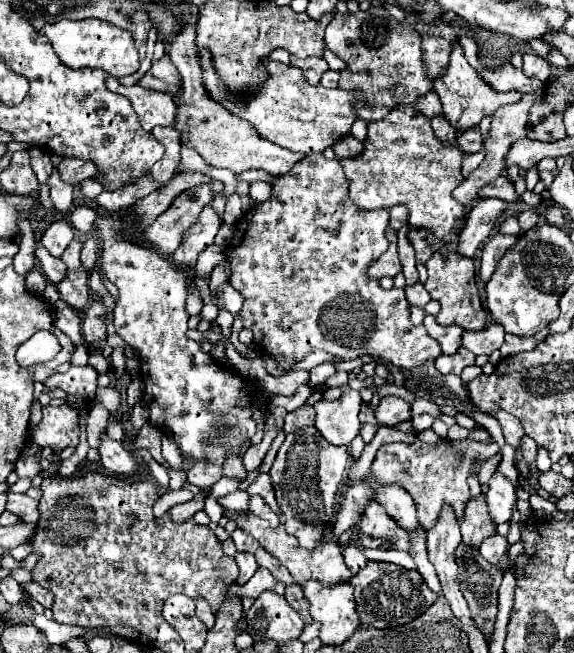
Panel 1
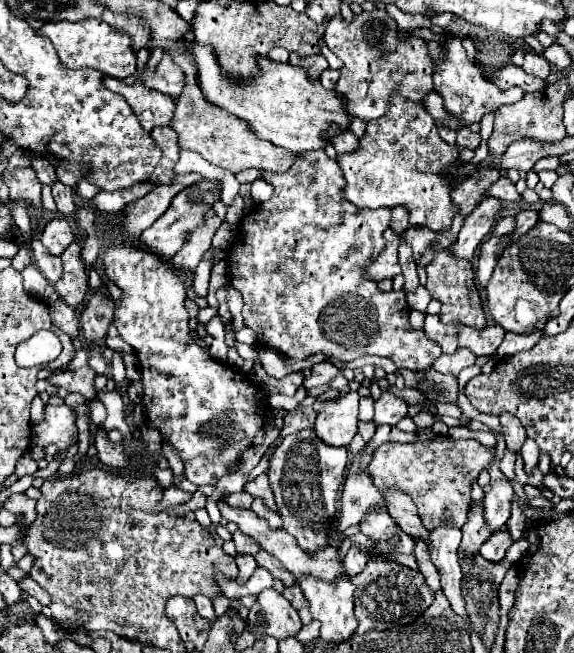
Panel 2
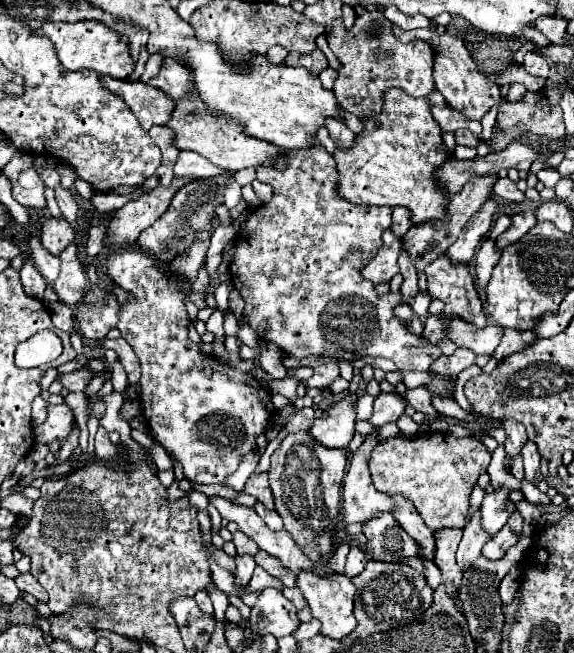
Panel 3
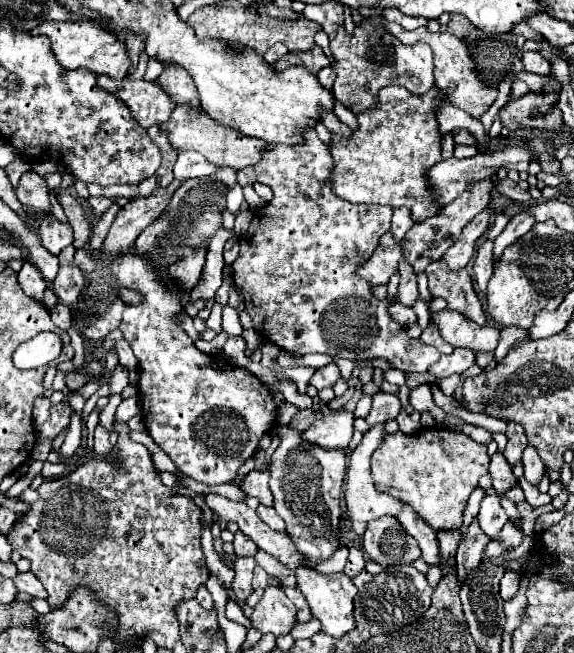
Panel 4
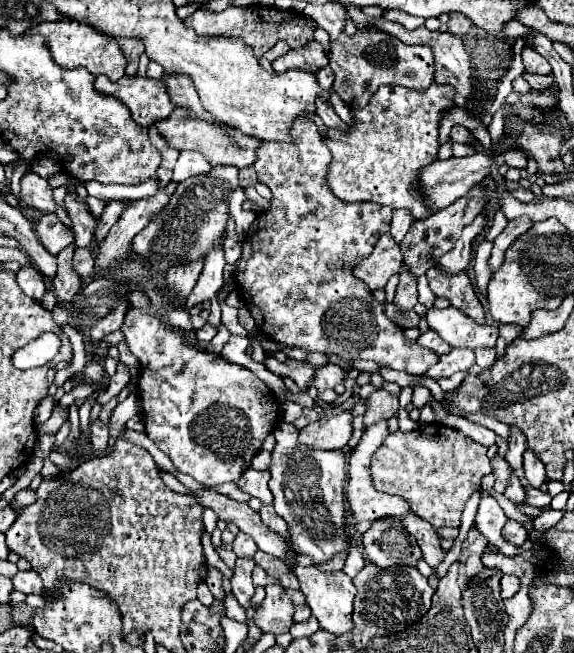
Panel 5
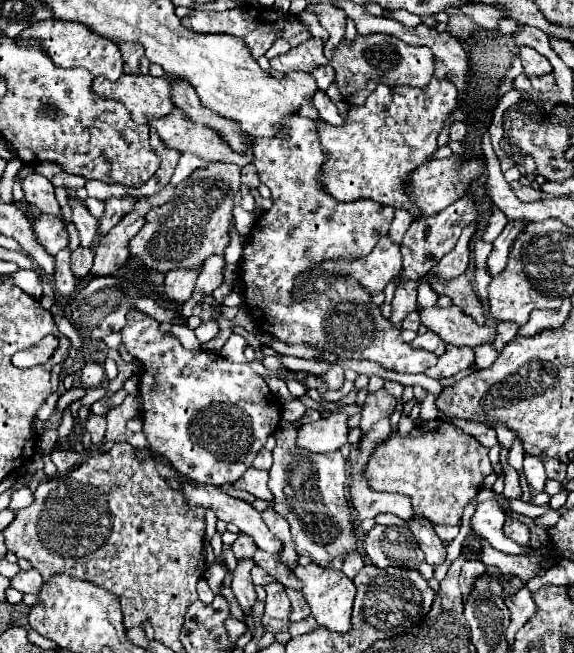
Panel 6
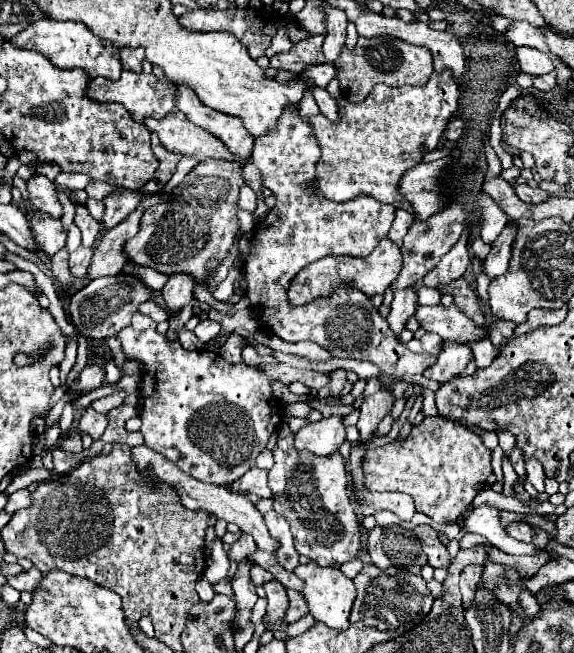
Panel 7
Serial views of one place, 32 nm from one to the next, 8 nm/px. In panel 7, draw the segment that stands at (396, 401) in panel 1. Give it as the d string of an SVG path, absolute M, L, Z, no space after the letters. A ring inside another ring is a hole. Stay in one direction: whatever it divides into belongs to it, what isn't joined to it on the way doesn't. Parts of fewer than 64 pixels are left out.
M384 388L364 400L364 404L360 406L360 420L358 420L358 430L362 440L368 440L372 436L376 424L380 422L380 418L390 414L392 406L394 406L394 396Z

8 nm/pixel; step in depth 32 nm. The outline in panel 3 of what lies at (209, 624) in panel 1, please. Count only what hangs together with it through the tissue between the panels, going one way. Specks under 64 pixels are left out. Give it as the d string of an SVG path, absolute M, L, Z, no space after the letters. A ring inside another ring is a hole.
M198 592L196 596L194 596L194 600L196 600L196 604L198 604L198 608L204 612L204 614L208 614L208 616L214 616L214 608L212 608L212 600L210 600L210 596L206 594L206 592Z

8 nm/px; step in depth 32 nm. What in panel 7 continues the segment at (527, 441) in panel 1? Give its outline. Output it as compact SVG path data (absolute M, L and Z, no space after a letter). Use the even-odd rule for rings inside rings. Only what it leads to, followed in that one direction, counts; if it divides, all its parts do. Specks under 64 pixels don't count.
M528 458L528 460L524 462L524 468L526 468L526 478L528 478L528 482L530 482L538 492L544 492L546 474L544 474L542 464L540 464L536 458Z

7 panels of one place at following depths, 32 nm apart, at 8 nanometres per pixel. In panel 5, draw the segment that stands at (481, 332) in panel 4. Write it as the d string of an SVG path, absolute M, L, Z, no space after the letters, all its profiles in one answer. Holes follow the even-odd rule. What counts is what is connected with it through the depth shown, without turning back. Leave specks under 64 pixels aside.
M430 308L426 320L428 326L442 336L442 340L456 348L494 348L498 340L498 324L478 326L474 320L468 320L468 316L464 316L456 308Z

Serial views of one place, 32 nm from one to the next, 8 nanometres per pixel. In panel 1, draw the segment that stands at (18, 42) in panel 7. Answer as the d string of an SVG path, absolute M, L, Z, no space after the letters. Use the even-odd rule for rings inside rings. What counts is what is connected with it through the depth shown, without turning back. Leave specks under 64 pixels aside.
M96 18L60 20L56 24L44 26L42 34L50 40L54 52L68 68L100 68L116 78L130 76L140 68L140 58L132 34L104 20L96 20Z

